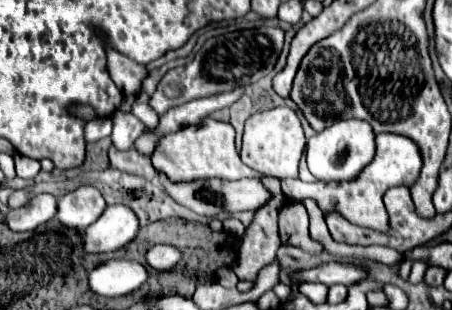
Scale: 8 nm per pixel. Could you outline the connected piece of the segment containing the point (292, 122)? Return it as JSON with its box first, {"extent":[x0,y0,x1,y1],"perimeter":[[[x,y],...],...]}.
{"extent":[240,105,306,180],"perimeter":[[[286,105],[256,113],[256,115],[248,117],[248,121],[244,125],[240,157],[248,167],[252,167],[266,176],[276,177],[280,180],[289,177],[298,178],[299,163],[305,149],[306,137],[302,131],[300,119]]]}

